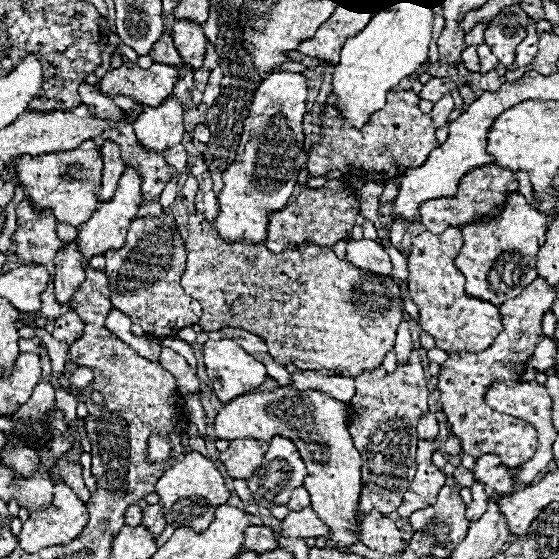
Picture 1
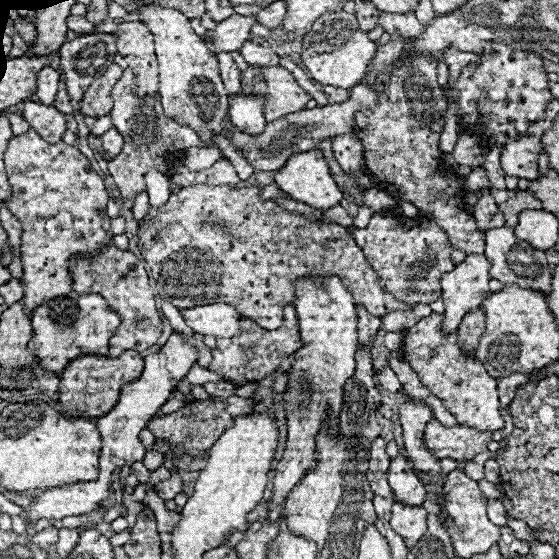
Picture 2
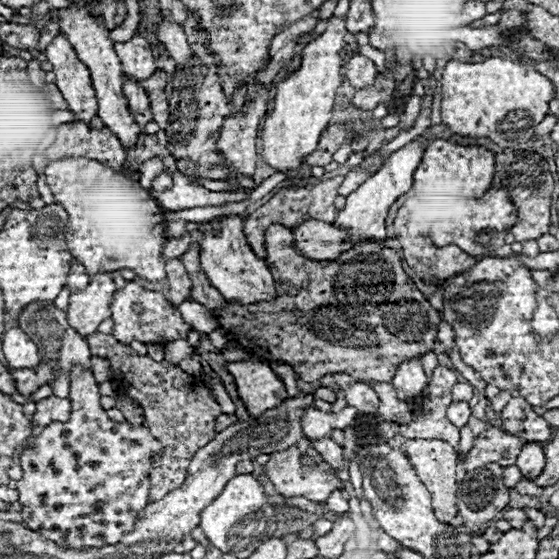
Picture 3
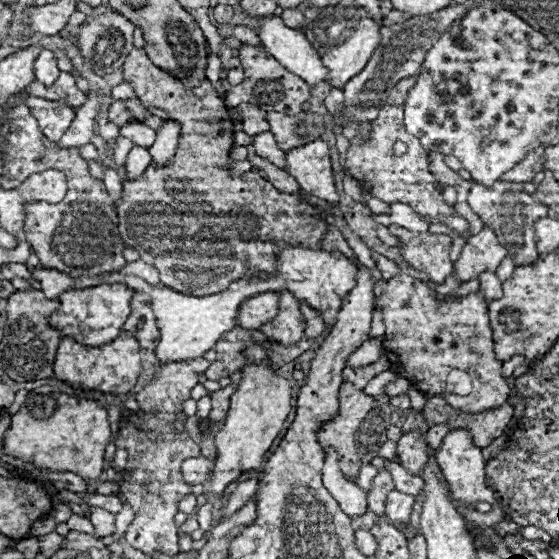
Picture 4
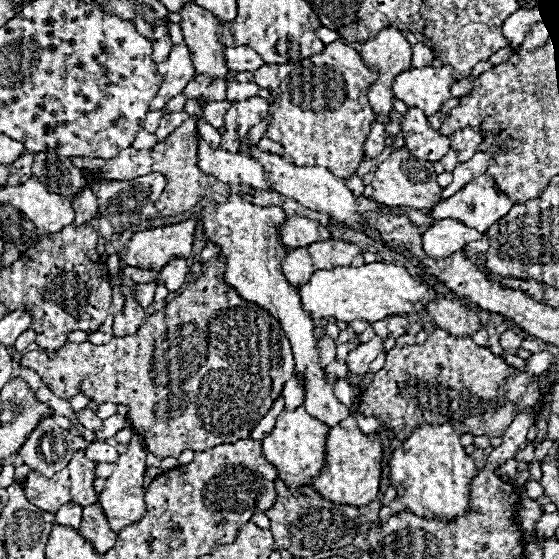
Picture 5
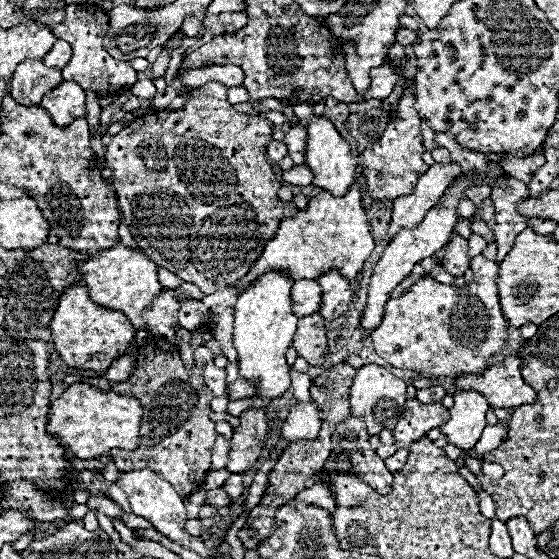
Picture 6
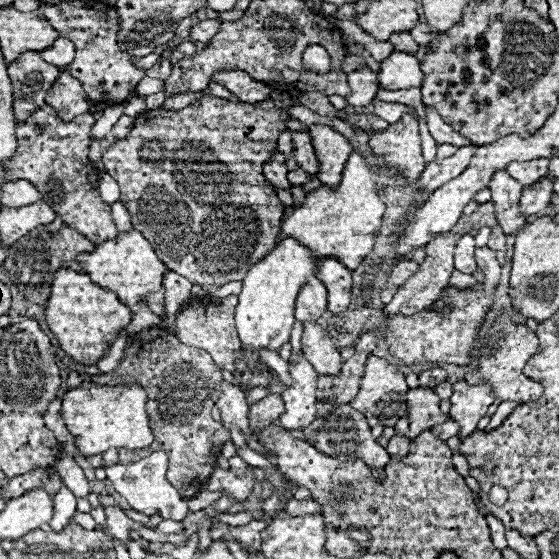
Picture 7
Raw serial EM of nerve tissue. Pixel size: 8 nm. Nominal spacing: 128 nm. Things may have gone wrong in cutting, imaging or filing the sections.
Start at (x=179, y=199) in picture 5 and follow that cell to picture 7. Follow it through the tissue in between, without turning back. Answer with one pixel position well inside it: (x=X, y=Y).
(x=401, y=145)

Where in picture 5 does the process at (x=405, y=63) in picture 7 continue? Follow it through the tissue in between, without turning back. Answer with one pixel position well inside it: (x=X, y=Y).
(x=86, y=203)

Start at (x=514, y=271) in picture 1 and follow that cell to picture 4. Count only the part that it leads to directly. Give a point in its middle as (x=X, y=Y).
(x=95, y=317)

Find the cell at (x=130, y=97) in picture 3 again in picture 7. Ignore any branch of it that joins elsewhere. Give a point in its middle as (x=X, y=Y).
(x=423, y=405)

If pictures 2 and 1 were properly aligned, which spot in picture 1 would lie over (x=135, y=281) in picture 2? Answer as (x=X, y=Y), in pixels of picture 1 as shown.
(x=422, y=301)

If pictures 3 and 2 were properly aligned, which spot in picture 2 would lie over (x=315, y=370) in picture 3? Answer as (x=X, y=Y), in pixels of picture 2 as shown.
(x=252, y=186)

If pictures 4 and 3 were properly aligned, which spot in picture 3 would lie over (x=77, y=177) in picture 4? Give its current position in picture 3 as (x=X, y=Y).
(x=490, y=364)

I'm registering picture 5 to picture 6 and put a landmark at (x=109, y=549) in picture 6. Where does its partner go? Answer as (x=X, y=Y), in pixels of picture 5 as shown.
(x=557, y=436)

